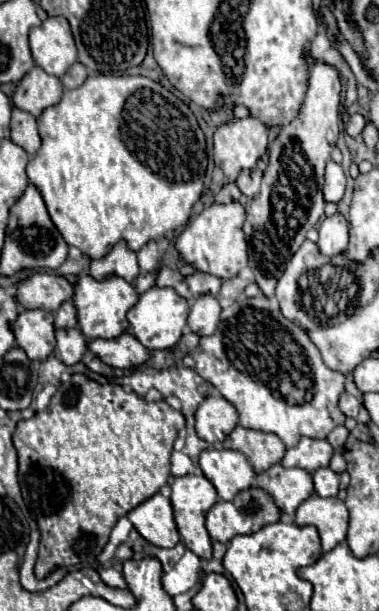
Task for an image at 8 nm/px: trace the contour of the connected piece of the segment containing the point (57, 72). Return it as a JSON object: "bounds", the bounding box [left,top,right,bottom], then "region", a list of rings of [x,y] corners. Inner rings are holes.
{"bounds":[30,16,76,76],"region":[[[64,16],[46,18],[38,28],[30,30],[30,50],[34,56],[34,62],[52,76],[62,76],[74,62],[76,62],[76,46],[70,32],[70,24]]]}

